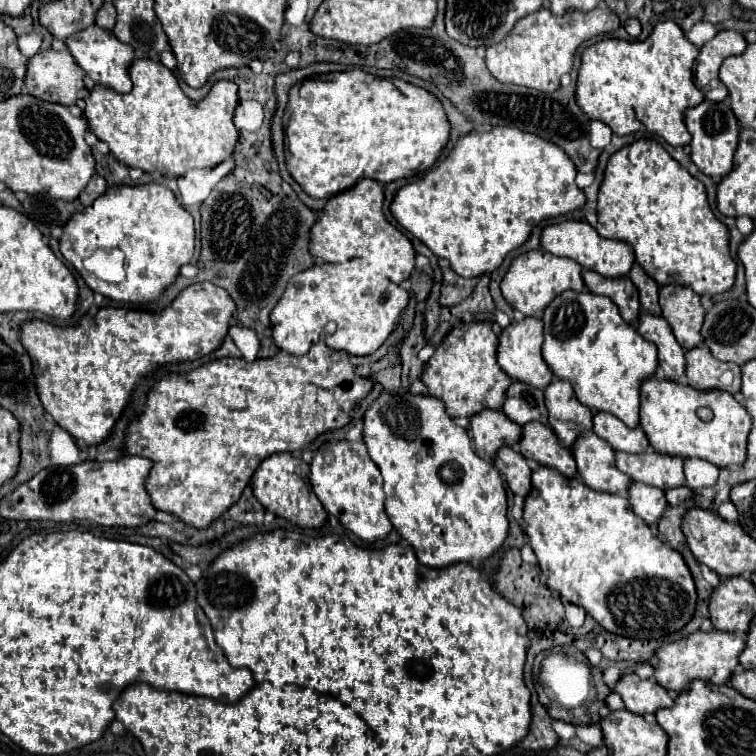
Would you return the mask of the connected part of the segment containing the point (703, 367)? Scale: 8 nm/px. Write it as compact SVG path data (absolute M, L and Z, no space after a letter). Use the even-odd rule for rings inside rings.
M706 346L686 350L686 360L688 360L688 384L694 386L696 390L714 390L720 388L720 376L726 370L734 372L734 384L732 388L736 394L740 392L740 382L742 382L742 370L738 364L732 362L720 362L712 358L712 352Z

